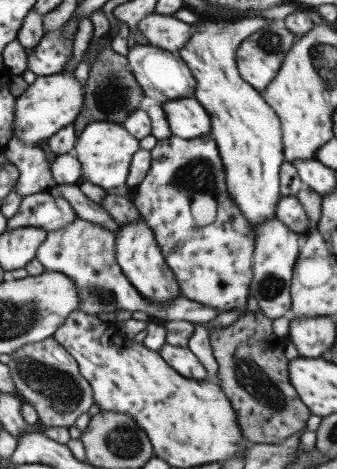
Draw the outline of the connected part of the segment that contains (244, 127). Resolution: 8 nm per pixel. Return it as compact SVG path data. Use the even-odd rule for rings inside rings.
M204 16L195 21L193 35L185 43L185 47L176 52L189 67L196 79L196 88L193 97L209 112L211 116L211 131L217 143L219 155L224 164L224 177L229 197L243 217L249 221L249 226L255 231L262 224L276 217L277 207L282 194L280 193L280 168L285 160L283 155L283 141L281 141L281 121L271 105L261 97L261 92L251 87L237 69L237 46L252 33L259 31L263 25L271 25L273 20L261 16L235 18L234 20L220 21Z

